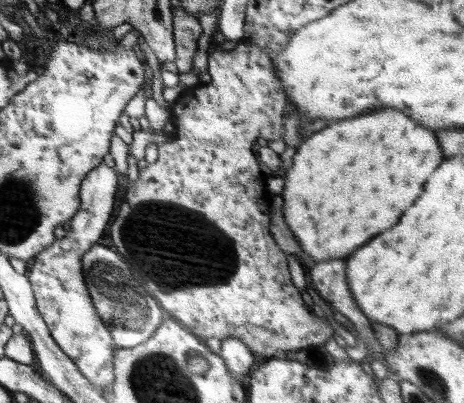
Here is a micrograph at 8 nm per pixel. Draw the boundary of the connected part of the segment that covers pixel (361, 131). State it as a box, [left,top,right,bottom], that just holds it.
[281,109,444,263]

